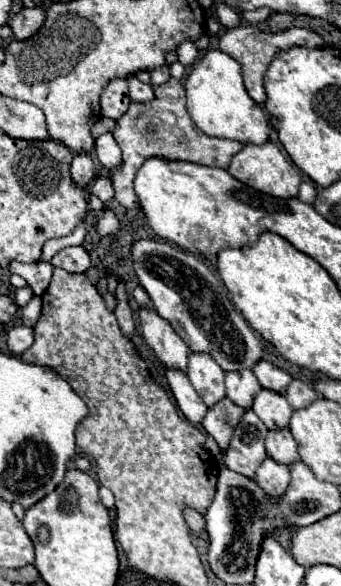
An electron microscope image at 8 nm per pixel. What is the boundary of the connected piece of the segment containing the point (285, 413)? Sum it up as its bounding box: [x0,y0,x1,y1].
[252,388,292,428]

